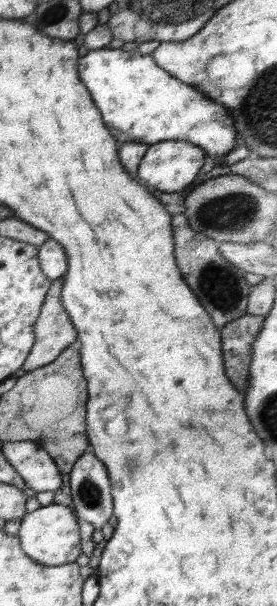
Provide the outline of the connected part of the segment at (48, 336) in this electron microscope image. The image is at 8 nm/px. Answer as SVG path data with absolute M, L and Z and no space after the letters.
M63 277L57 278L47 292L39 314L40 322L36 321L36 338L40 338L40 342L36 342L36 350L32 350L32 358L28 358L24 372L55 361L64 349L70 348L79 338L79 332L63 305L64 284Z

